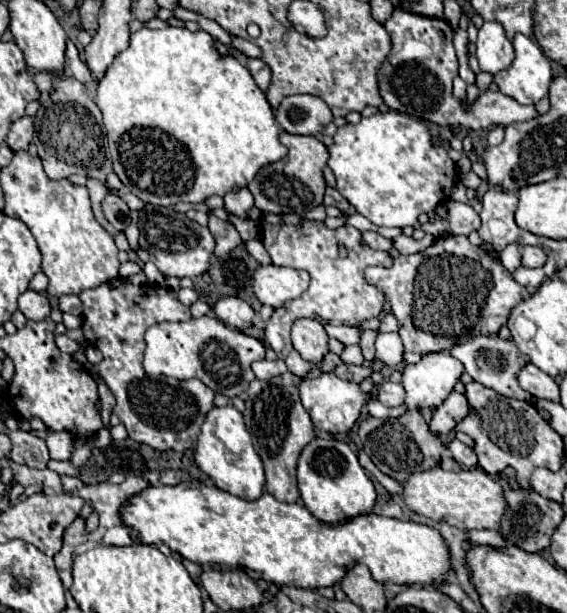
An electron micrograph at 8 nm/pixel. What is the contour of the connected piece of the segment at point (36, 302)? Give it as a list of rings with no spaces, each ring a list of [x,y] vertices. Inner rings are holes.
[[[27,290],[19,296],[19,310],[29,320],[43,320],[51,312],[47,296],[41,294],[41,292],[33,292],[33,290]]]

